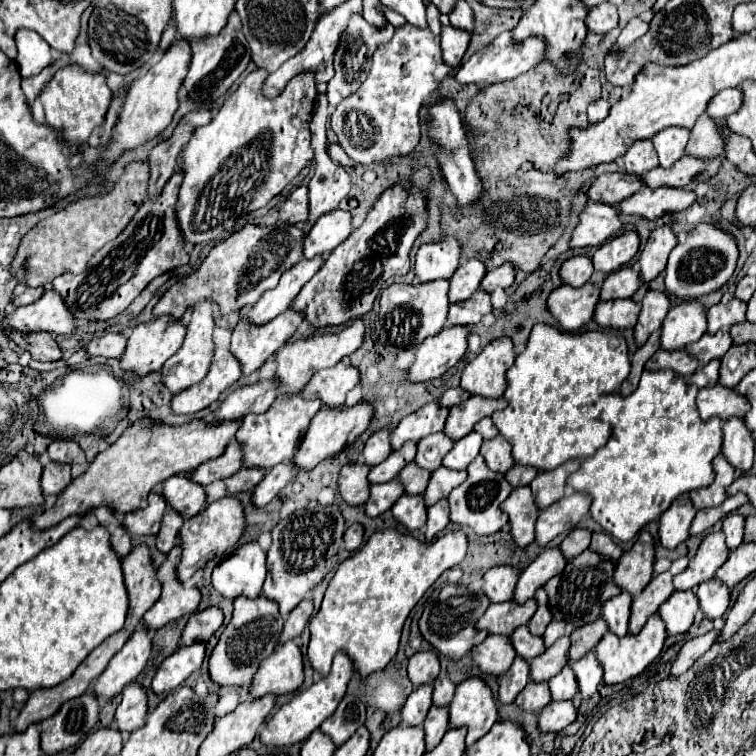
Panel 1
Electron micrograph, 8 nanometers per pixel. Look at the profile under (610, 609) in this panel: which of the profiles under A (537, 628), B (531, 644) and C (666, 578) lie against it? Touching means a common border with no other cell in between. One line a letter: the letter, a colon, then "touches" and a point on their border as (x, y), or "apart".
A: apart
B: apart
C: touches (629, 615)

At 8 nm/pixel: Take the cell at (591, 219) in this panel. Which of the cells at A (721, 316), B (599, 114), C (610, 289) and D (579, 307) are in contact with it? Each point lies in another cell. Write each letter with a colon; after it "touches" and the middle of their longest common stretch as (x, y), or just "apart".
A: apart
B: apart
C: apart
D: apart

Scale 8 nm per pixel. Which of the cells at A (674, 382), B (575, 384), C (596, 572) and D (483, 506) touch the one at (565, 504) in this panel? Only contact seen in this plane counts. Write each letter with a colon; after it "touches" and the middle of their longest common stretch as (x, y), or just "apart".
A: touches (585, 495)
B: apart
C: apart
D: apart

